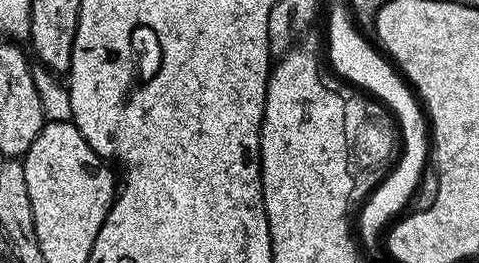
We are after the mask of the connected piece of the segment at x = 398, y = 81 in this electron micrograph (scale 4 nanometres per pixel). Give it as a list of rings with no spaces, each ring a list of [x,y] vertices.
[[[333,19],[333,63],[337,63],[337,75],[353,79],[353,83],[365,83],[370,90],[389,99],[389,103],[399,111],[407,135],[407,153],[397,170],[397,179],[385,183],[385,195],[377,195],[377,199],[369,203],[369,211],[365,211],[365,243],[379,243],[377,230],[385,222],[388,224],[398,214],[396,211],[408,201],[409,194],[417,187],[417,178],[421,175],[425,159],[427,163],[427,119],[423,114],[422,104],[415,98],[406,80],[395,70],[394,64],[372,42],[364,43],[357,39],[357,35],[359,36],[359,31],[356,26],[345,27],[345,19]]]

